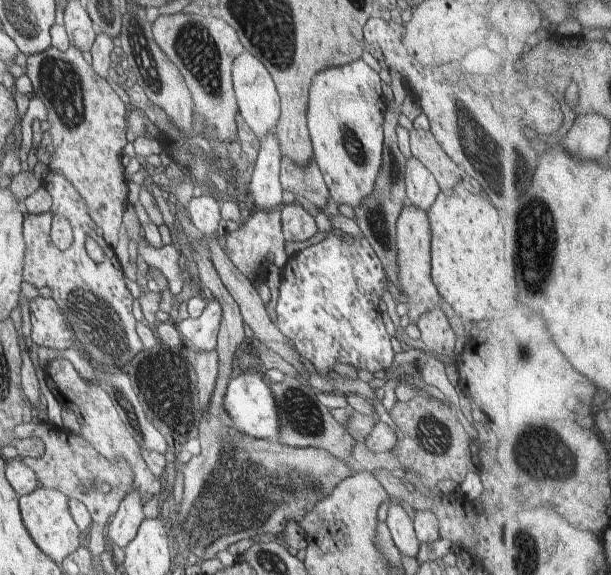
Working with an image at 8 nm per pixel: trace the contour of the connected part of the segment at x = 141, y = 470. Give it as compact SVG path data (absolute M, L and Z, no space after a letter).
M59 355L50 358L48 372L42 376L43 384L51 389L54 397L61 405L71 408L81 425L80 436L85 438L96 450L109 460L117 461L117 458L125 458L127 464L133 470L133 488L130 492L139 492L141 500L146 503L155 494L163 493L164 481L151 473L141 455L139 443L133 438L127 425L121 420L119 412L113 408L111 398L107 392L93 381L86 381L79 376L73 364L68 359Z

